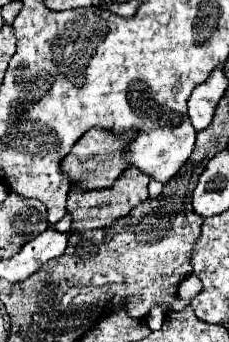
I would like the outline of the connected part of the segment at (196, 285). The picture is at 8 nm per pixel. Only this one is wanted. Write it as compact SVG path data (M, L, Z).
M190 275L190 277L186 277L186 279L182 281L182 285L180 285L180 289L178 289L178 297L182 297L182 299L192 299L192 297L196 297L200 291L202 291L202 281L200 281L196 275Z

